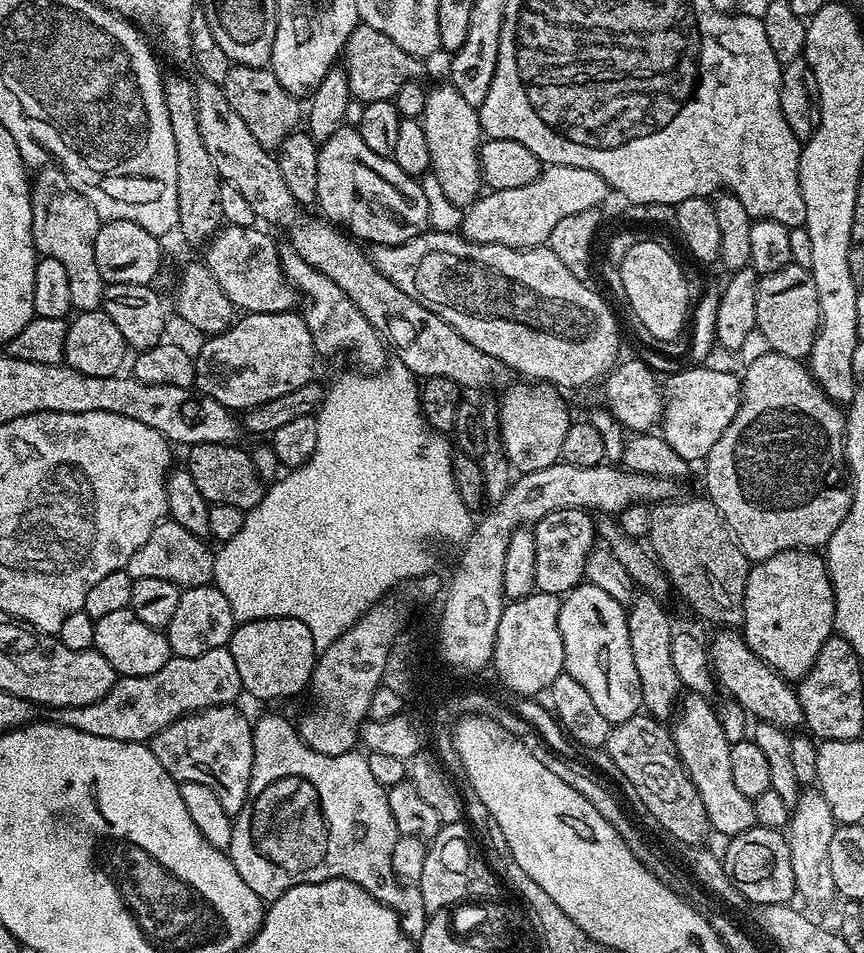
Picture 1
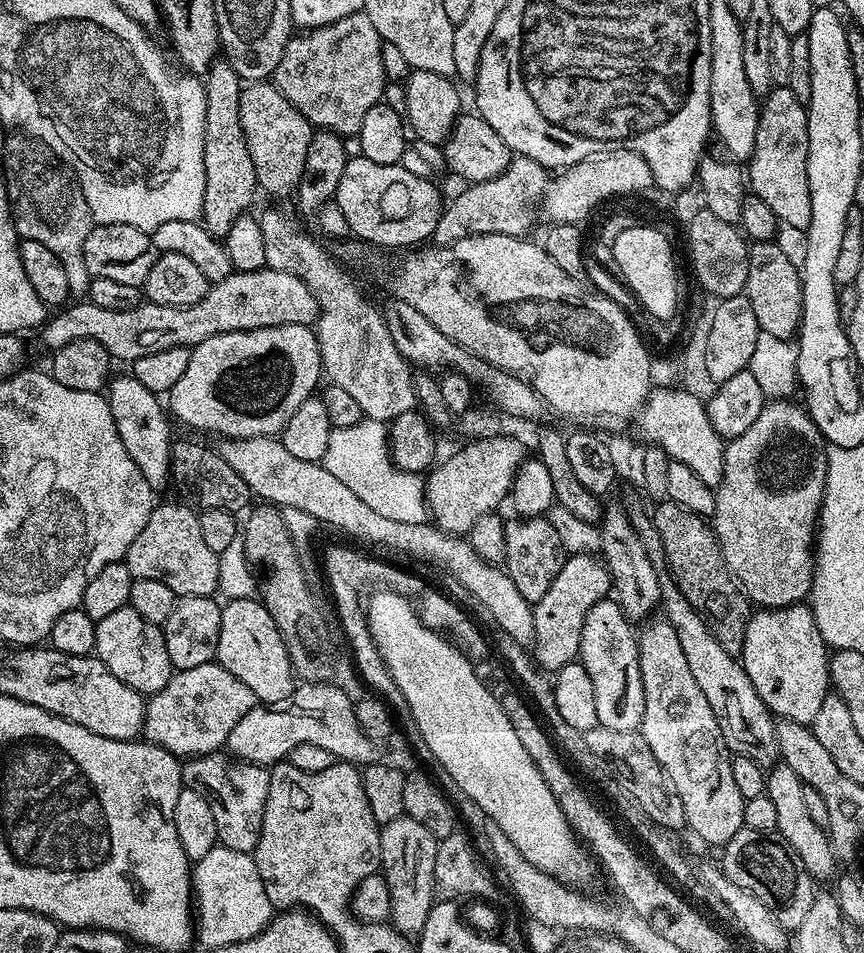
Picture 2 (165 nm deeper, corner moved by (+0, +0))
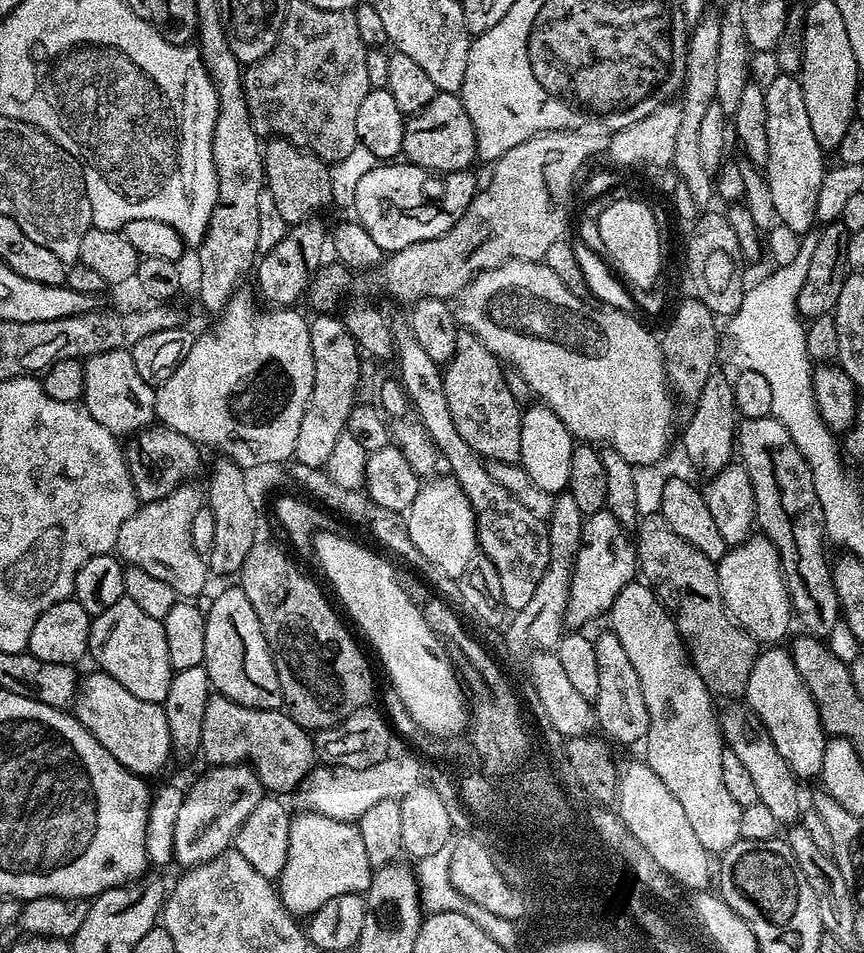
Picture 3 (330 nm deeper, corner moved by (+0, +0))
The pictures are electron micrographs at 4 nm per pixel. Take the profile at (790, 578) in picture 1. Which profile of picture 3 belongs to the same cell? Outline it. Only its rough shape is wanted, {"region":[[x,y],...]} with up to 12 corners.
{"region":[[765,647],[745,695],[797,778],[828,740],[791,651]]}

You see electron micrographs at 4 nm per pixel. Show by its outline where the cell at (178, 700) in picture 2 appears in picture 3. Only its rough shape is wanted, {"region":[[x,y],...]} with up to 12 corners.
{"region":[[209,695],[200,752],[247,762],[272,794],[317,767],[309,729]]}

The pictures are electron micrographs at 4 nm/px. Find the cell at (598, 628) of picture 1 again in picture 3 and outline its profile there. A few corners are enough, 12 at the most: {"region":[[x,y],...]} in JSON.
{"region":[[622,642],[594,643],[599,731],[617,745],[648,734],[646,698]]}

